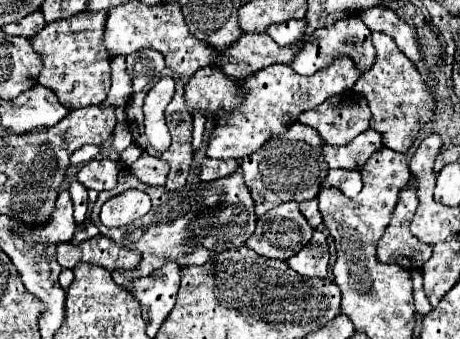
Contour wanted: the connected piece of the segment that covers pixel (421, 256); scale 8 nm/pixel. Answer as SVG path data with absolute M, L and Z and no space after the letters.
M404 189L400 193L400 201L394 209L390 225L378 241L378 259L382 263L394 263L408 271L420 271L430 259L430 247L426 243L420 243L410 233L410 221L414 217L416 205L418 199L414 189Z

